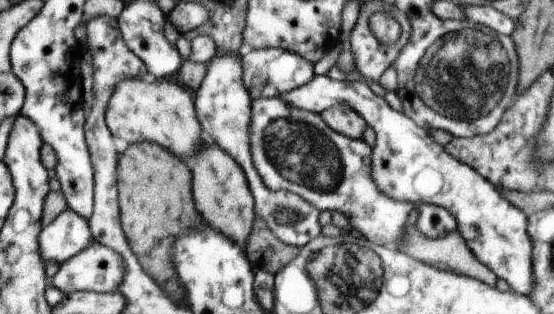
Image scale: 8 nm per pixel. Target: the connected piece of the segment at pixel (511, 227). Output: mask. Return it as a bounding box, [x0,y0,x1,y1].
[282,75,536,297]

